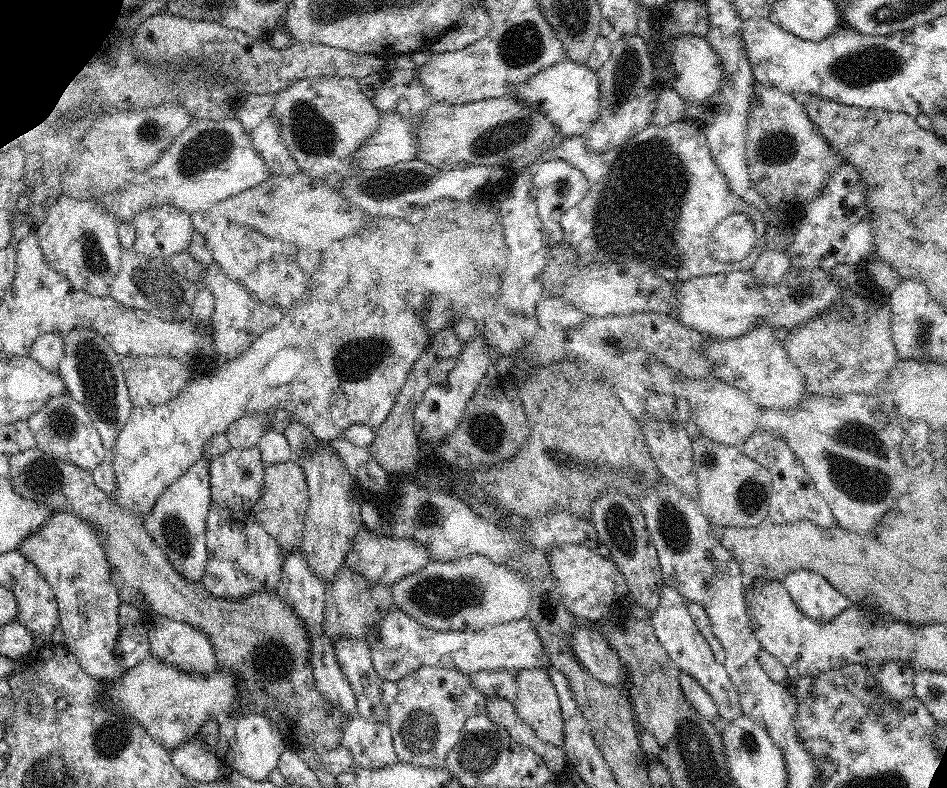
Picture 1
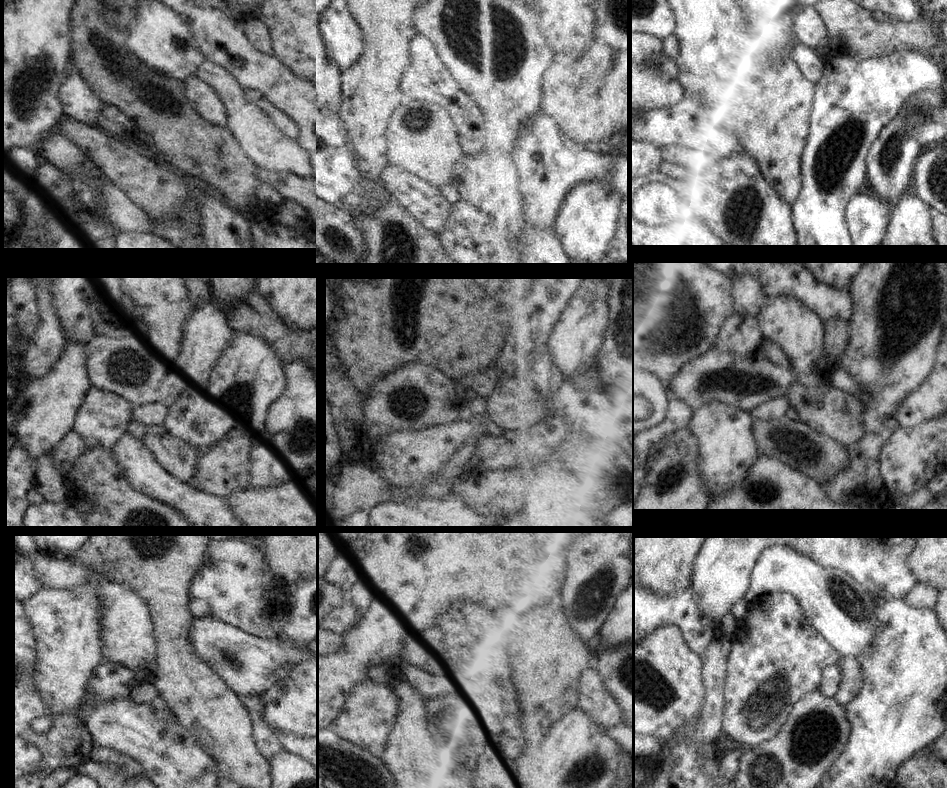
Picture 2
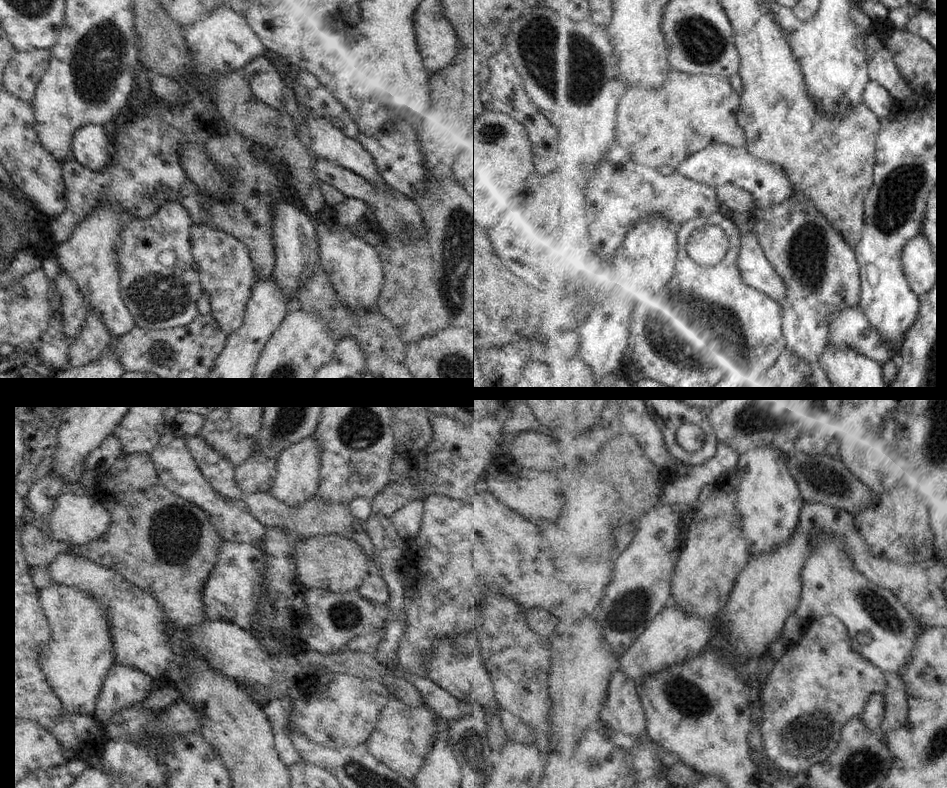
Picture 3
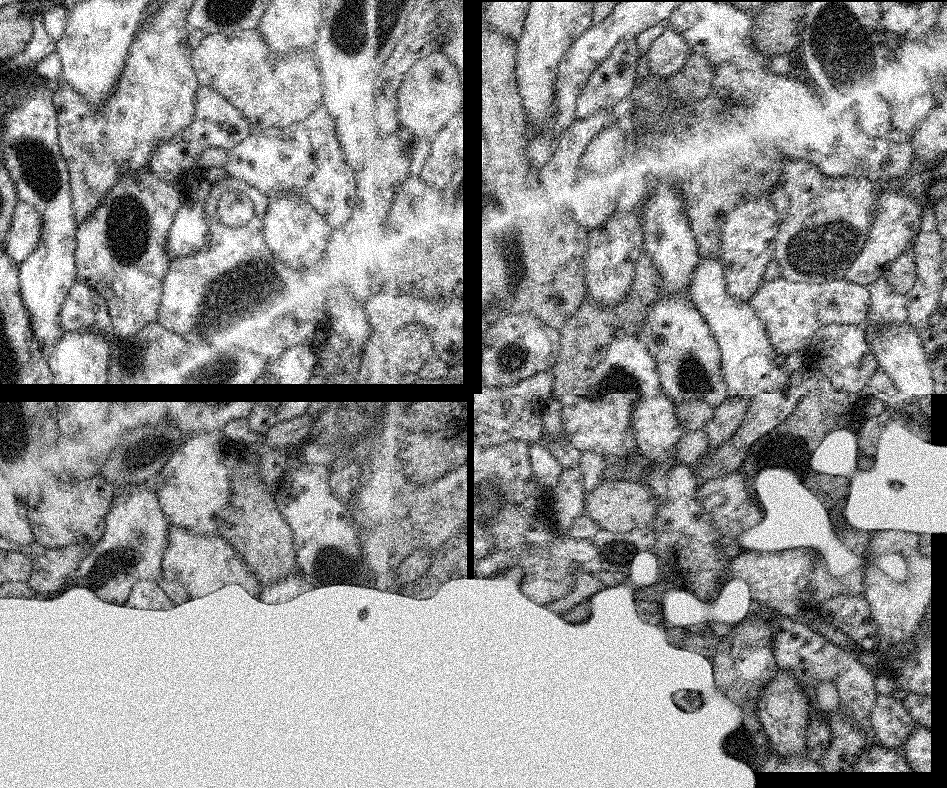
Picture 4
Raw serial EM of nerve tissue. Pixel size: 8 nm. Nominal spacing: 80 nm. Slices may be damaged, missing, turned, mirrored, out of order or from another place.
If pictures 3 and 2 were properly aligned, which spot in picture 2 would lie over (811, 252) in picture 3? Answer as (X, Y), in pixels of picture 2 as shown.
(748, 219)

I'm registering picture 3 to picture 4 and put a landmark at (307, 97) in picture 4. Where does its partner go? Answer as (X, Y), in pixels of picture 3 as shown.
(628, 143)

